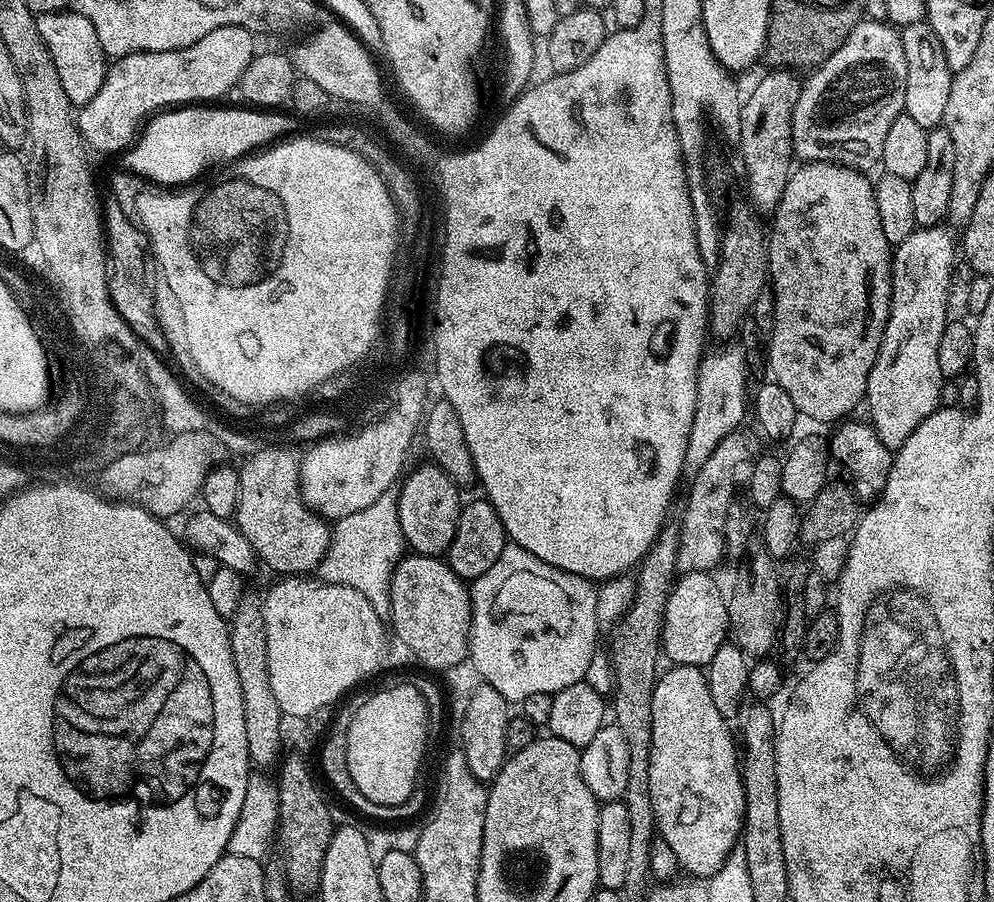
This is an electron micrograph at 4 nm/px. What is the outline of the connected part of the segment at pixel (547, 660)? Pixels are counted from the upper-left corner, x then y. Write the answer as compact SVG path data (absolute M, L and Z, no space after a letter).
M505 543L498 562L470 584L472 625L468 631L468 654L479 679L494 686L509 702L522 702L534 694L552 696L566 690L566 686L581 683L596 656L596 630L600 628L596 619L597 591L593 581L558 570L522 550L522 546Z

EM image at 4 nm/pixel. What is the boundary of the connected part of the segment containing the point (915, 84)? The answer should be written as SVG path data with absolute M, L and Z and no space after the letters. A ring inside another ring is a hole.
M927 22L911 24L900 32L902 51L906 54L906 102L904 112L918 126L926 129L939 128L944 123L946 104L950 102L950 86L954 73L946 62L946 54L942 42L938 42L938 34Z

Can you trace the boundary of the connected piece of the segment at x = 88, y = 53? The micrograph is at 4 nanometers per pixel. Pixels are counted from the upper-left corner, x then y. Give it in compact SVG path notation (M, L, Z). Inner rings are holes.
M71 10L42 12L36 16L38 33L42 36L46 50L57 68L62 89L73 106L83 106L98 94L98 86L102 86L104 75L110 67L102 50L102 42L98 42L98 30L90 26L90 18L82 18L82 14Z

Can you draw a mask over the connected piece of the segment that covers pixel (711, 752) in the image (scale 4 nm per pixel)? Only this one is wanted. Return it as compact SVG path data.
M685 664L659 673L652 695L652 749L650 750L650 798L659 839L674 850L681 869L692 876L713 876L737 845L744 824L744 786L738 744L732 741L729 721L718 712L710 696L705 673Z

